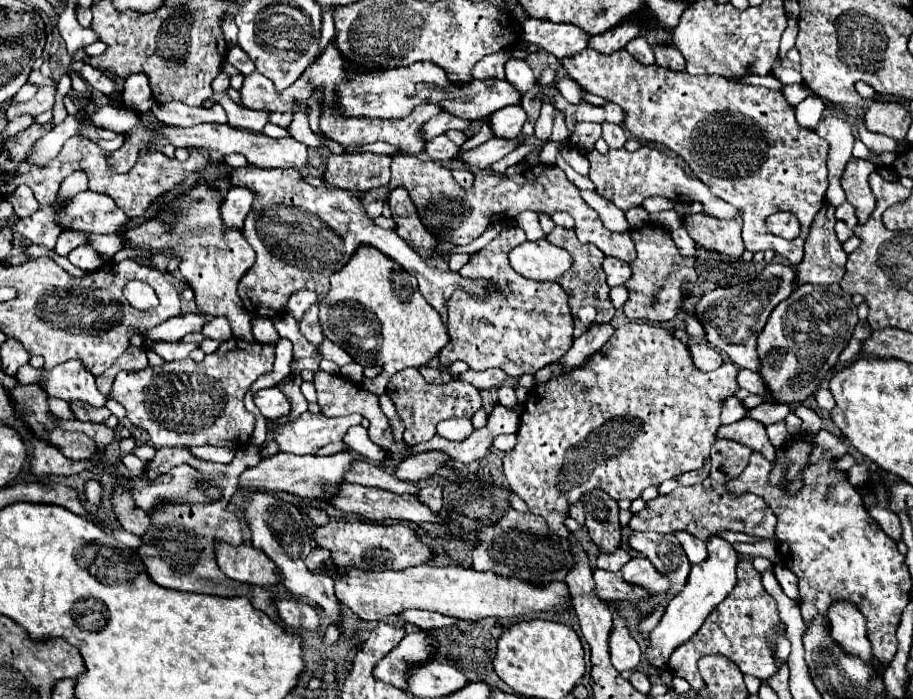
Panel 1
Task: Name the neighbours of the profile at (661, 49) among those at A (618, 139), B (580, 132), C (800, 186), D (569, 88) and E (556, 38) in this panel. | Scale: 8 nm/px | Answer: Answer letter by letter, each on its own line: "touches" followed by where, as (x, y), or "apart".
A: apart
B: apart
C: touches (668, 68)
D: apart
E: apart

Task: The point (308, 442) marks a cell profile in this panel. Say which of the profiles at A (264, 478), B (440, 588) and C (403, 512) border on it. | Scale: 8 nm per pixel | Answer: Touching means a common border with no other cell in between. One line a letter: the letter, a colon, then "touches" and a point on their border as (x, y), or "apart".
A: touches (296, 453)
B: apart
C: apart

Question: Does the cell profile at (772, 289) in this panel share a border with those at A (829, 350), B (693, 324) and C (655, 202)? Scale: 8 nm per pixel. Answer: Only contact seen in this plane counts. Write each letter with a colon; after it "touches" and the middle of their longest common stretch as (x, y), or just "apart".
A: touches (763, 328)
B: touches (702, 325)
C: apart

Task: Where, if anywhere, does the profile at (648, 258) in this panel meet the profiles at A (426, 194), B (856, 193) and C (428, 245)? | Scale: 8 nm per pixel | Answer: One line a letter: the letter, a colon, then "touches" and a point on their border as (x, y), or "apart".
A: touches (634, 247)
B: apart
C: apart

